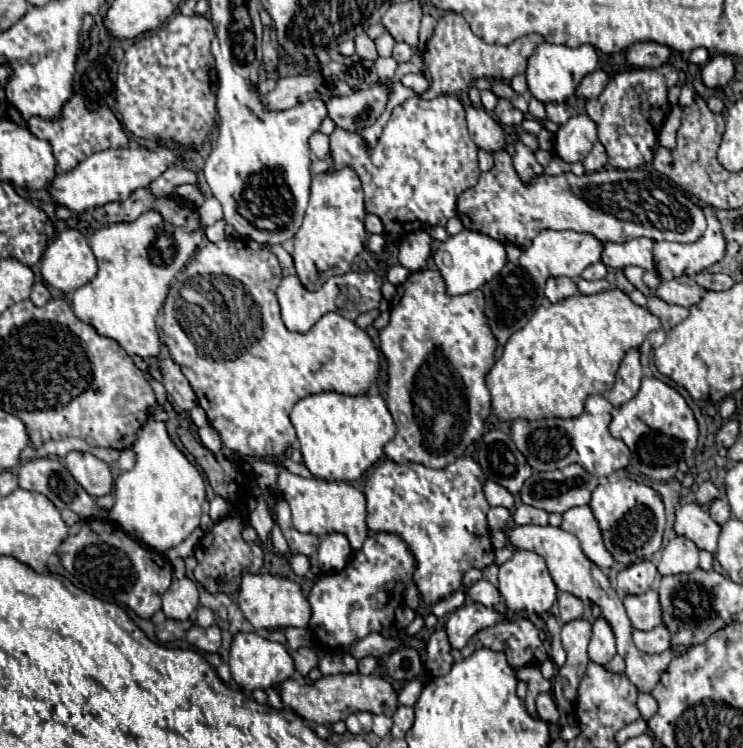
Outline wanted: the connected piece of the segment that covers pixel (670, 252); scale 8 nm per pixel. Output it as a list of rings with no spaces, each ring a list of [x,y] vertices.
[[[705,206],[707,230],[703,238],[693,244],[677,244],[677,242],[655,242],[655,256],[659,260],[657,272],[661,280],[669,280],[671,276],[695,276],[709,266],[717,264],[727,250],[727,238],[723,234],[721,222],[713,214],[711,206]]]

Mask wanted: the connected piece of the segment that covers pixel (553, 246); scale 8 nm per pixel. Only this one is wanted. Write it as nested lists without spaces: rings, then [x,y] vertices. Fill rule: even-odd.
[[[543,230],[529,248],[523,250],[517,262],[507,262],[505,268],[487,284],[483,284],[481,292],[485,294],[485,316],[489,320],[489,328],[497,340],[495,358],[501,358],[501,350],[513,332],[521,330],[525,322],[533,316],[533,310],[543,302],[543,288],[549,276],[567,276],[579,278],[581,272],[601,260],[601,242],[591,234],[579,234],[573,230]]]

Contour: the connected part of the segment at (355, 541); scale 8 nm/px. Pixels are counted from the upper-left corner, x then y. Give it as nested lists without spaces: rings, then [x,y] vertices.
[[[281,470],[277,476],[277,488],[281,496],[289,502],[293,512],[293,526],[299,532],[317,534],[319,538],[325,534],[345,534],[353,550],[361,550],[369,528],[365,522],[365,494],[353,488],[349,482],[325,482],[317,478],[303,478]]]

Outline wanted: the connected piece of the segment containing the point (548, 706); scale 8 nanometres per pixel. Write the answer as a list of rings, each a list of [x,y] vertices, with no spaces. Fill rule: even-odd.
[[[543,692],[537,696],[537,712],[545,722],[557,722],[559,720],[559,712],[553,696],[549,692]]]

